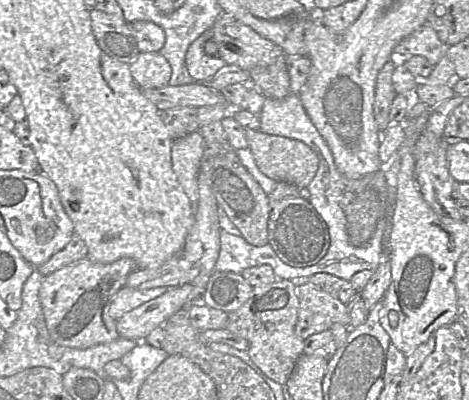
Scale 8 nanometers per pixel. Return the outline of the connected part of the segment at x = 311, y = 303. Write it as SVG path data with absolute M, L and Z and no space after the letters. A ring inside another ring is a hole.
M309 281L297 285L297 297L299 311L295 334L299 338L306 340L312 335L330 330L336 323L349 327L347 305Z

